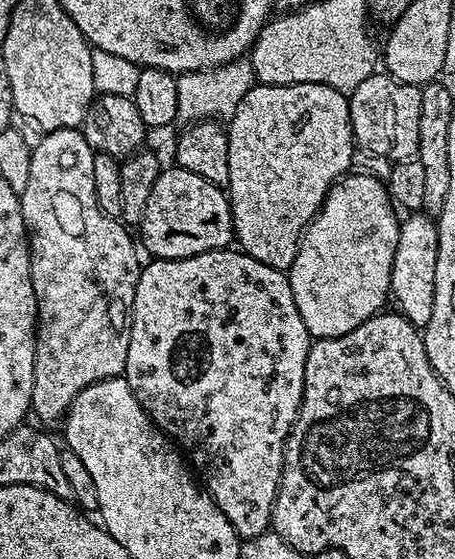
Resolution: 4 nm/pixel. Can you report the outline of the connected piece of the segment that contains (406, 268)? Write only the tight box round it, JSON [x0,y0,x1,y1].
[390,213,439,325]

